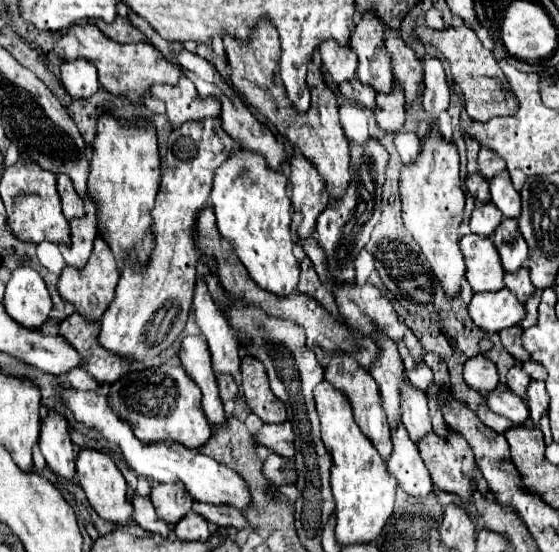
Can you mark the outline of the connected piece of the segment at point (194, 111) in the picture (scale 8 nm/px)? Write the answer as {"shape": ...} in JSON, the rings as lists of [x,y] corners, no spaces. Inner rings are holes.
{"shape":[[[181,78],[177,86],[153,86],[151,96],[165,102],[167,118],[173,128],[185,122],[203,122],[205,118],[219,118],[221,106],[215,98],[201,98],[187,78]]]}

